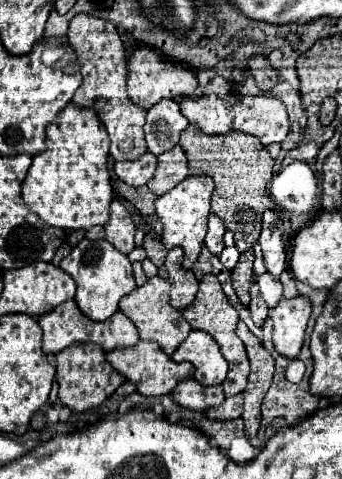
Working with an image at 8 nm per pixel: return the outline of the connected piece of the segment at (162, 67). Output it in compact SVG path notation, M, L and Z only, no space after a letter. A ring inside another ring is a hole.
M137 48L127 62L127 94L129 94L131 102L141 106L143 110L151 110L163 98L191 96L197 86L199 84L197 84L193 70L189 70L177 62L169 62L167 58L161 58L161 54L157 54L151 48Z

